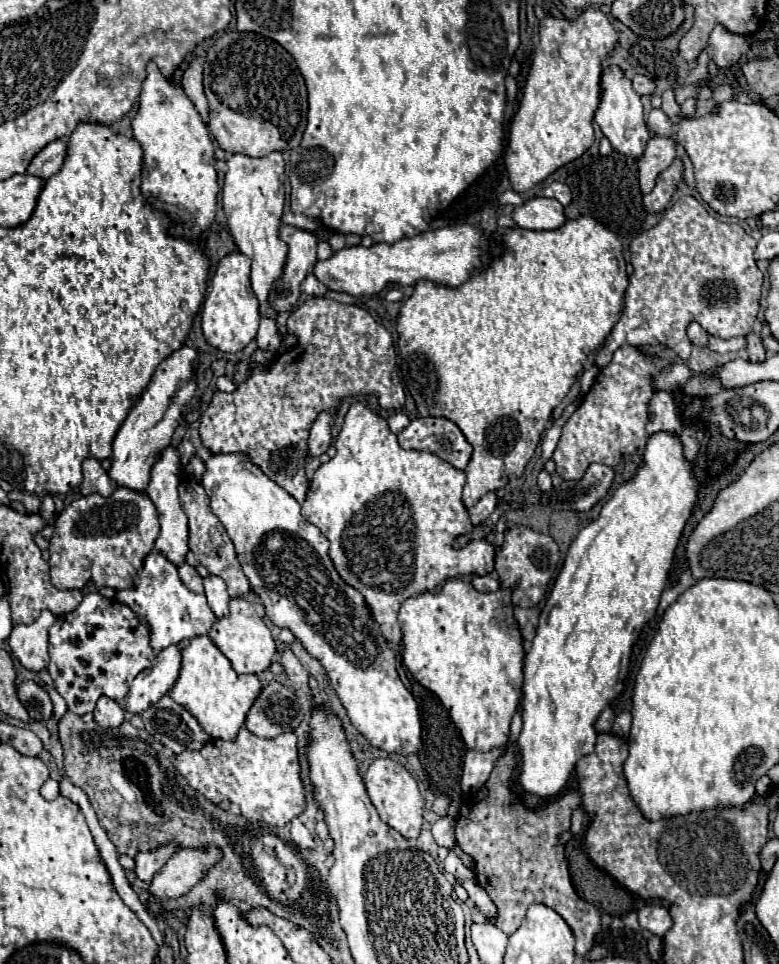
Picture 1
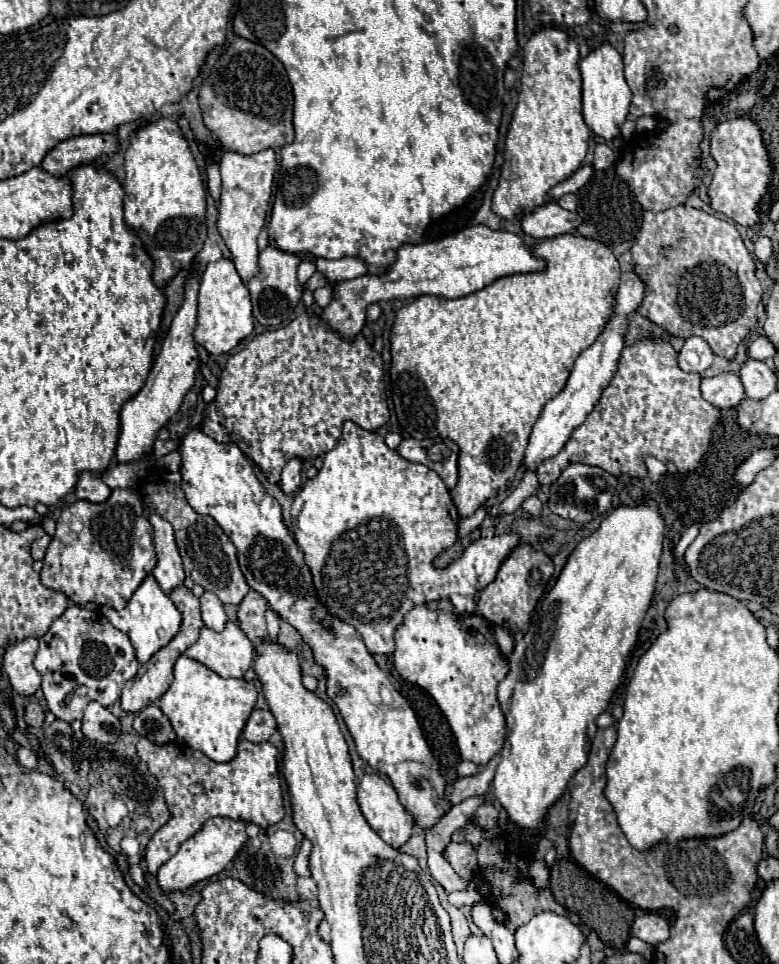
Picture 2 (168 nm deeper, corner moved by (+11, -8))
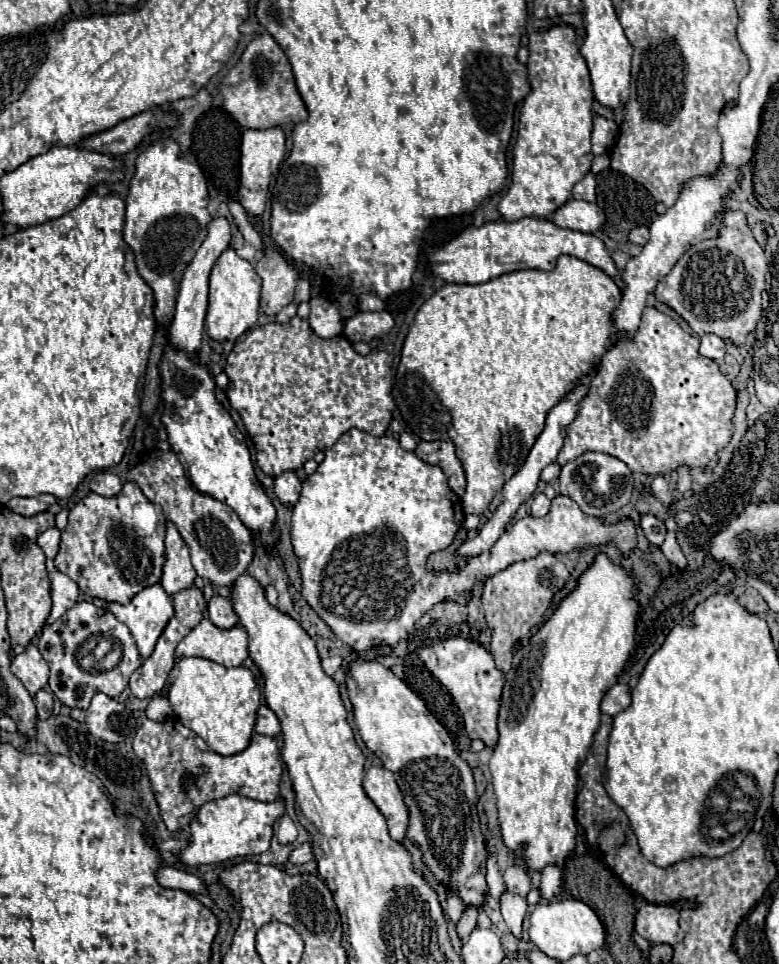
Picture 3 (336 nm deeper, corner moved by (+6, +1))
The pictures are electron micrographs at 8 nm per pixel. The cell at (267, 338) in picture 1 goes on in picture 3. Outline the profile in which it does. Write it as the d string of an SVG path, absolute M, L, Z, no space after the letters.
M275 250L267 252L255 266L259 278L263 280L261 288L261 312L273 318L283 306L293 300L297 272L289 262Z

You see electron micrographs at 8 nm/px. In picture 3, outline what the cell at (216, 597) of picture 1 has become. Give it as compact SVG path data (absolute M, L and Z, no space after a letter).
M221 596L211 598L211 602L209 602L209 618L217 628L223 628L223 630L237 626L237 616L233 612L231 602L227 598L221 598Z

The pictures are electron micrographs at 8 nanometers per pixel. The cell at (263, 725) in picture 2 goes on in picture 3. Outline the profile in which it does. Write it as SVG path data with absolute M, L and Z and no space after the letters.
M263 704L263 706L259 708L259 712L257 712L255 732L257 732L257 734L271 736L271 738L275 738L277 734L281 734L281 724L279 724L277 714L275 714L269 706L265 706L265 704Z

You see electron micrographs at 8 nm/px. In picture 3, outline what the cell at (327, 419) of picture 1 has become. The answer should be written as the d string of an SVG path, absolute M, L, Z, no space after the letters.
M283 472L275 478L275 496L281 500L287 508L291 508L301 494L301 480L295 472Z

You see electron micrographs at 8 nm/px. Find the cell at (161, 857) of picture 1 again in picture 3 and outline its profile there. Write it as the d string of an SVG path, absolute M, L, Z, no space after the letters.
M169 718L165 722L145 720L133 738L133 752L143 760L159 804L159 814L171 832L185 828L195 812L209 800L241 794L261 802L271 802L279 796L283 766L279 762L277 744L269 736L255 734L243 752L221 756L211 752L209 746L177 718Z

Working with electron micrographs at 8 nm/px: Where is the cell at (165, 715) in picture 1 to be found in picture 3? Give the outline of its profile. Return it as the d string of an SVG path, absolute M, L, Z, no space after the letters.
M155 696L155 698L151 698L149 704L147 704L145 714L147 714L149 720L155 720L155 722L163 722L165 718L173 716L171 706L169 706L169 700L167 700L165 696Z

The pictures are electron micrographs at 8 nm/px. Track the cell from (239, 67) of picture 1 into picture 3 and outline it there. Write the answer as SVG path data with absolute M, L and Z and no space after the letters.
M267 32L259 34L245 48L237 66L223 78L223 82L219 86L219 92L223 96L223 108L245 128L273 128L273 126L283 126L283 124L299 124L299 122L307 120L307 116L309 116L307 108L305 108L305 102L303 102L301 94L297 92L289 60L287 60L285 52L281 50L281 46Z

